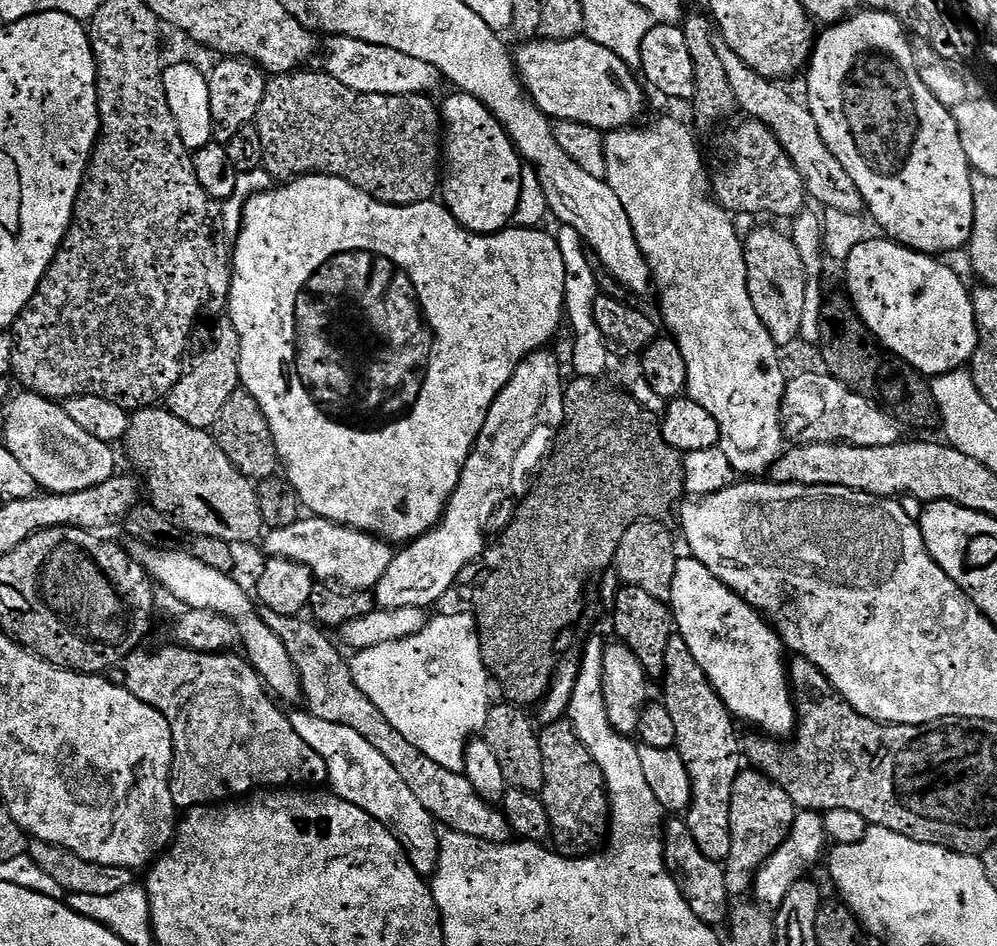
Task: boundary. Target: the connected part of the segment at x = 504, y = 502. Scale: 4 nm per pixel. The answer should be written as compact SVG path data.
M541 350L532 352L514 370L510 382L494 398L490 410L486 414L486 422L474 442L472 452L466 458L462 466L462 474L458 478L458 486L454 494L444 507L444 517L440 523L425 536L419 536L417 540L411 541L407 546L401 547L393 555L390 562L390 570L382 574L382 578L374 589L374 599L382 608L415 608L431 609L442 597L442 594L458 584L460 575L464 572L467 564L479 561L483 557L490 544L488 532L499 534L504 527L512 521L512 516L518 507L517 497L512 497L512 491L516 488L516 459L520 451L528 444L528 439L535 434L539 428L559 429L564 423L564 389L566 387L565 377L560 377L560 364L552 350Z

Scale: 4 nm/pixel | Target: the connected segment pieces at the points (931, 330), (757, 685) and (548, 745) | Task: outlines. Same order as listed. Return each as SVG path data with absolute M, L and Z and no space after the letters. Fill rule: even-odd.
M869 238L866 242L862 242L862 246L854 246L854 250L850 250L848 259L843 261L842 268L844 268L844 276L848 279L848 289L846 289L846 295L849 300L852 301L854 307L856 307L856 313L862 318L862 322L865 326L876 335L877 341L891 355L899 356L905 364L910 365L913 370L923 374L928 378L935 378L946 374L947 372L955 372L963 369L965 365L971 361L972 355L976 353L976 346L978 342L976 319L974 318L974 306L972 305L972 292L970 288L960 281L960 276L952 268L947 268L943 264L943 259L937 258L935 255L927 252L915 252L912 248L906 248L902 244L897 244L895 240L887 238Z
M691 558L677 559L670 607L675 631L686 642L686 646L690 646L690 654L694 654L698 666L702 666L706 678L733 717L737 721L745 720L753 724L756 727L753 729L773 738L791 737L796 731L796 705L790 687L790 668L786 660L784 664L786 649L775 628L741 596L718 582L718 578L714 578L714 574L710 574L702 562Z
M565 718L541 727L538 735L544 779L538 795L550 818L551 847L564 857L591 857L610 835L608 787L602 770L594 762L594 754L582 746L582 738L578 738L571 720Z

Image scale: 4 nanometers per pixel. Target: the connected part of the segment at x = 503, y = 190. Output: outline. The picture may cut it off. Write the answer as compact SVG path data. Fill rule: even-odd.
M462 91L452 95L456 96L446 97L444 104L442 100L442 203L448 213L470 232L502 232L513 223L521 207L520 191L524 188L525 169L520 153L516 151L503 124L496 121L496 115L481 100Z

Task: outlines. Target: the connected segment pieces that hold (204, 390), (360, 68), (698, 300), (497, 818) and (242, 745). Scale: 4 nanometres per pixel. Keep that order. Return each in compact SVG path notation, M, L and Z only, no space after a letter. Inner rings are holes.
M227 334L228 336L220 336L196 361L192 364L192 369L185 371L181 375L180 380L170 389L166 397L166 407L168 411L174 414L174 418L182 418L182 422L186 422L195 428L207 428L211 430L218 422L218 414L222 414L226 402L230 402L230 398L241 387L240 383L240 340L235 334Z
M337 36L328 48L328 61L322 64L323 71L329 76L338 78L342 86L350 86L350 90L362 94L421 94L435 93L435 88L442 84L439 70L430 66L430 62L421 62L418 58L410 58L410 54L402 54L386 46L374 46L370 42L355 40L349 36Z
M664 116L664 117L662 117L662 118L661 118L661 120L660 120L660 121L658 121L658 122L657 122L657 124L652 124L652 125L650 125L650 126L649 126L649 128L640 128L640 127L641 127L641 126L633 126L633 127L631 127L631 128L619 128L619 129L618 129L618 131L616 131L616 132L609 132L609 133L607 133L607 135L605 135L605 138L604 138L604 153L605 153L605 154L606 154L606 179L607 179L607 182L608 182L608 185L609 185L609 186L610 186L610 190L614 190L614 194L618 194L618 202L622 202L622 207L623 207L623 208L624 208L624 209L625 209L625 210L626 210L626 218L630 218L630 226L634 226L634 238L638 238L638 246L639 246L639 247L640 247L640 249L641 249L641 250L642 250L642 254L643 254L643 255L644 255L644 257L645 257L645 258L646 258L646 262L647 262L647 263L648 263L648 265L649 265L649 266L650 266L650 270L651 270L651 271L652 271L652 282L653 282L653 285L654 285L654 292L657 292L657 294L658 294L658 295L660 295L660 316L661 316L661 317L660 317L660 316L659 316L659 319L660 319L660 320L661 320L661 321L662 321L662 324L663 324L663 320L662 320L662 319L664 319L664 324L665 324L665 326L666 326L666 327L668 327L668 332L667 332L667 335L668 335L668 336L669 336L669 337L671 337L671 339L673 339L673 340L675 340L675 342L676 342L676 345L677 345L677 346L678 346L678 350L682 350L682 358L686 358L686 374L687 374L687 375L688 375L688 386L687 386L687 389L686 389L686 395L687 395L687 397L688 397L688 399L690 399L690 400L693 400L693 401L694 401L694 402L698 402L698 406L702 406L702 410L707 410L707 411L708 411L708 413L709 413L709 414L710 414L710 415L711 415L711 416L712 416L712 417L714 417L714 422L718 422L718 426L719 426L719 427L720 427L720 443L719 443L719 445L718 445L718 446L719 446L719 447L720 447L720 449L721 449L721 450L722 450L722 454L726 454L726 458L730 458L730 466L731 466L731 467L732 467L732 469L733 469L733 470L735 470L735 472L736 472L736 473L737 473L737 474L743 474L743 475L744 475L744 472L745 472L745 474L746 474L746 475L745 475L745 477L748 477L748 478L756 478L756 477L759 477L759 476L760 476L760 475L761 475L761 474L764 474L764 473L767 473L767 471L768 471L768 469L769 469L769 468L771 468L771 467L772 467L772 463L774 463L774 461L775 461L775 460L776 460L776 459L777 459L777 458L779 458L779 457L780 457L780 455L782 455L782 454L783 454L783 452L785 452L785 450L786 450L786 437L785 437L785 434L784 434L784 427L783 427L783 426L782 426L782 422L781 422L781 421L780 421L780 407L781 407L781 406L782 406L782 398L783 398L783 397L784 397L784 385L785 385L785 383L786 383L786 375L785 375L785 376L784 376L784 368L783 368L783 366L782 366L782 365L780 365L780 360L779 360L779 358L778 358L778 357L776 357L776 352L778 352L778 346L777 346L777 344L776 344L776 343L775 343L775 342L773 342L773 341L772 341L772 339L771 339L771 338L770 338L770 334L769 334L769 333L768 333L768 331L767 331L767 330L766 330L766 326L762 326L762 318L758 318L758 310L754 310L754 302L753 302L753 301L752 301L752 299L751 299L751 298L750 298L750 290L749 290L749 289L748 289L748 271L747 271L747 270L746 270L746 258L745 258L745 257L744 257L744 241L743 241L743 239L742 239L742 236L741 236L741 233L739 233L739 234L738 234L738 233L736 233L736 228L735 228L735 226L734 226L734 225L732 225L732 220L733 220L733 217L732 217L732 216L731 216L731 215L729 215L729 213L727 213L727 212L725 212L725 211L724 211L724 209L723 209L723 208L721 208L721 207L720 207L720 205L719 205L719 204L717 204L717 203L716 203L716 201L715 201L715 199L713 199L713 197L712 197L712 196L711 196L711 195L710 195L710 176L709 176L709 173L708 173L708 172L707 172L707 171L706 171L706 172L705 172L705 173L704 173L704 162L703 162L703 160L702 160L702 159L701 159L701 158L700 158L700 150L699 150L699 148L698 148L698 147L697 147L697 146L696 146L696 136L695 136L695 134L694 134L694 133L692 133L692 132L691 132L691 130L690 130L690 129L688 129L688 128L687 128L687 126L686 126L686 125L684 125L684 124L683 124L683 122L682 122L682 121L680 121L680 120L675 120L675 118L674 118L674 117L672 117L672 116Z
M282 616L275 621L274 627L277 634L282 638L290 658L300 675L300 690L306 701L307 711L325 722L334 722L338 726L350 726L357 734L362 734L374 750L382 750L386 754L390 766L398 770L402 782L410 786L410 790L422 806L435 818L445 829L458 834L470 834L470 838L485 840L491 844L511 844L514 837L512 827L503 811L499 807L485 802L470 786L470 782L464 777L463 772L451 772L444 766L438 766L434 758L426 758L390 722L386 722L386 714L358 690L358 686L352 677L352 665L342 653L336 649L337 641L331 640L329 633L319 624L308 618L300 616ZM336 643L336 644L335 644ZM308 700L308 704L307 704Z
M183 646L171 647L162 649L160 656L151 656L150 653L144 652L145 650L133 652L122 665L122 671L124 671L122 683L124 687L130 690L130 694L134 694L134 698L138 698L142 702L154 706L154 710L161 712L170 726L170 730L172 731L172 779L170 781L170 794L172 795L172 801L176 803L177 809L187 810L197 808L199 804L228 802L233 798L240 798L245 794L255 793L257 790L288 790L291 788L308 790L313 786L328 784L328 767L326 766L326 762L313 748L306 746L306 742L298 736L292 725L289 713L287 711L283 712L285 709L273 699L263 680L259 678L236 680L236 660L232 657L232 654L195 652L192 648Z

